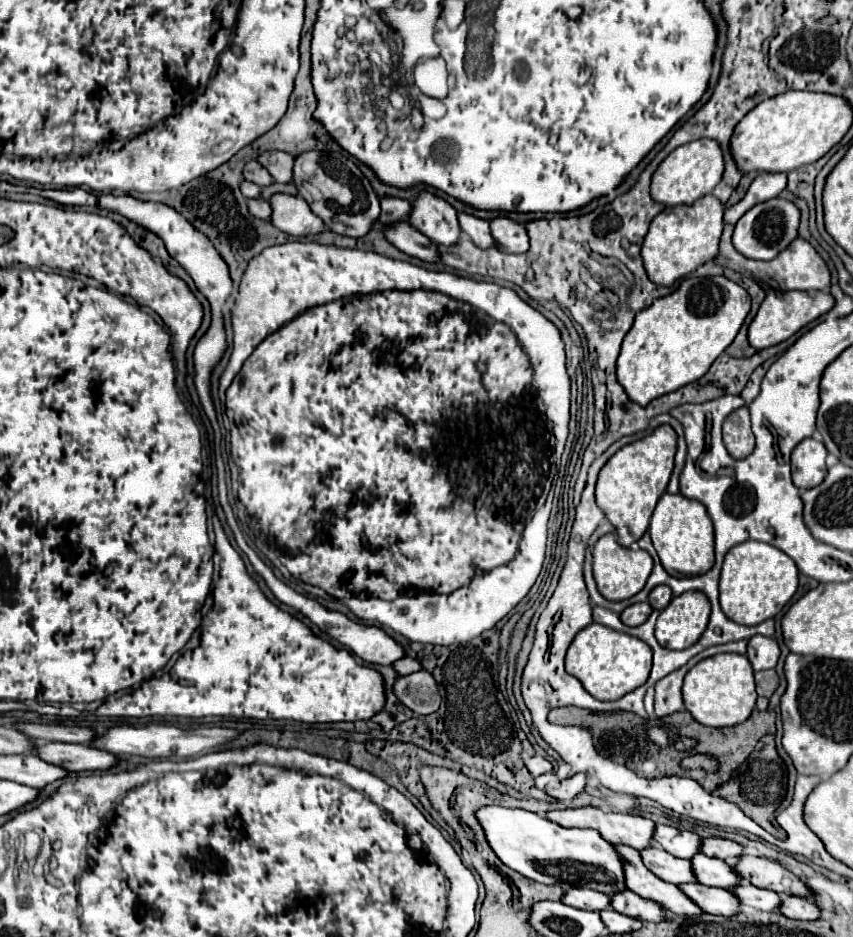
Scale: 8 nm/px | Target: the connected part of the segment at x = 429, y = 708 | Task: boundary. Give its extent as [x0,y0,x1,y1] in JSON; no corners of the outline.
[394,671,442,715]

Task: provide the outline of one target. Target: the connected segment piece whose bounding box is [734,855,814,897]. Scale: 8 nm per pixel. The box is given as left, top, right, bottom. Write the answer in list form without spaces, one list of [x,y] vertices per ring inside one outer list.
[[[742,855],[738,863],[734,865],[734,869],[738,869],[738,875],[744,881],[750,881],[752,885],[760,889],[770,889],[782,895],[798,895],[798,897],[814,895],[812,889],[800,877],[796,877],[792,871],[788,871],[780,863],[764,859],[764,857]]]

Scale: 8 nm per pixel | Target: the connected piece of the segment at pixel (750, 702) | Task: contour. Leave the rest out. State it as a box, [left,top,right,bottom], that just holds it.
[682,653,756,727]

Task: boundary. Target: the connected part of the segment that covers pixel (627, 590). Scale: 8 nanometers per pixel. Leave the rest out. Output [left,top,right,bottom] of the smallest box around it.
[592,533,654,601]

